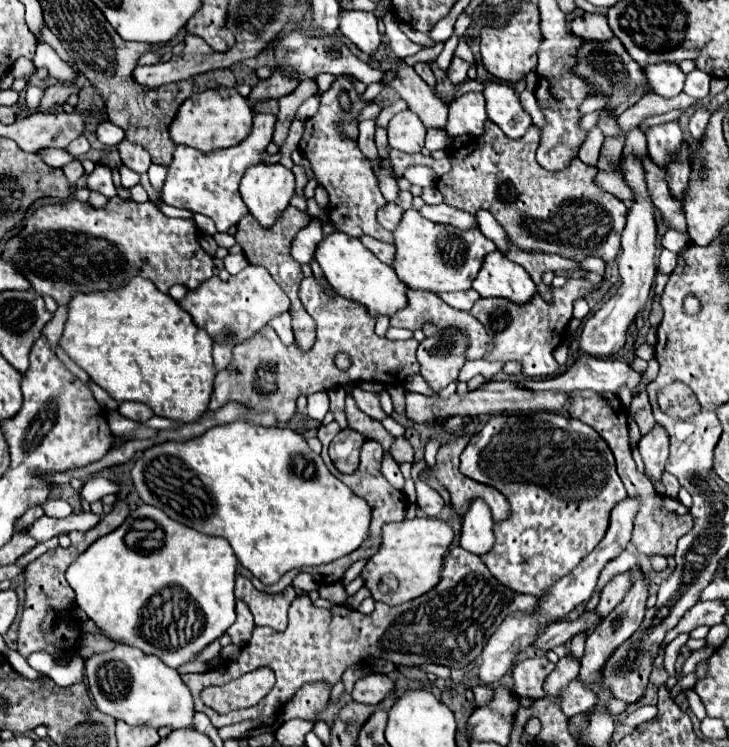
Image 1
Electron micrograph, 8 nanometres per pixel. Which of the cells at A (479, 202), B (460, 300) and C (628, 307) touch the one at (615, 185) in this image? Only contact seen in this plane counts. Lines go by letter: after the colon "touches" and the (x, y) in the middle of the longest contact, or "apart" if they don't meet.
A: touches (606, 190)
B: apart
C: touches (627, 183)

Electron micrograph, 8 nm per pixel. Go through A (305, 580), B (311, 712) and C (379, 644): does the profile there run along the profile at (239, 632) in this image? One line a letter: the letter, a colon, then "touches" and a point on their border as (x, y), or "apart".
A: apart
B: apart
C: touches (249, 639)

